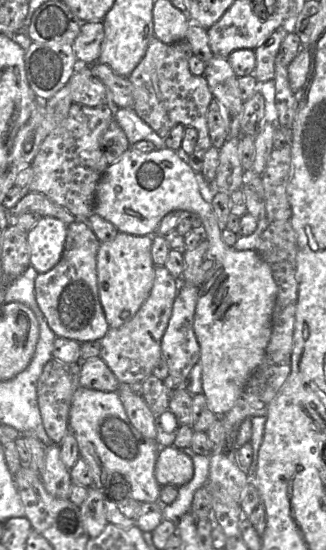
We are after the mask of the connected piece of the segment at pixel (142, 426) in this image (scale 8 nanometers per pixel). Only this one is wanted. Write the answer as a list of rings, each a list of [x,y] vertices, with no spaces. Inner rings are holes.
[[[141,393],[120,397],[131,424],[147,439],[156,441],[156,417],[149,409]]]

